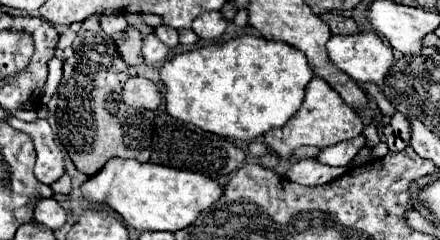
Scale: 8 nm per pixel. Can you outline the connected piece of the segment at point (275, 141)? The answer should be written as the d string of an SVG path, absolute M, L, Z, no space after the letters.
M314 76L306 86L306 96L296 112L282 128L274 128L264 134L266 144L278 154L278 156L290 156L292 150L300 146L318 146L326 148L332 144L338 144L342 140L350 140L362 134L362 120L360 116L346 106L346 102L338 96L338 92L320 76Z

